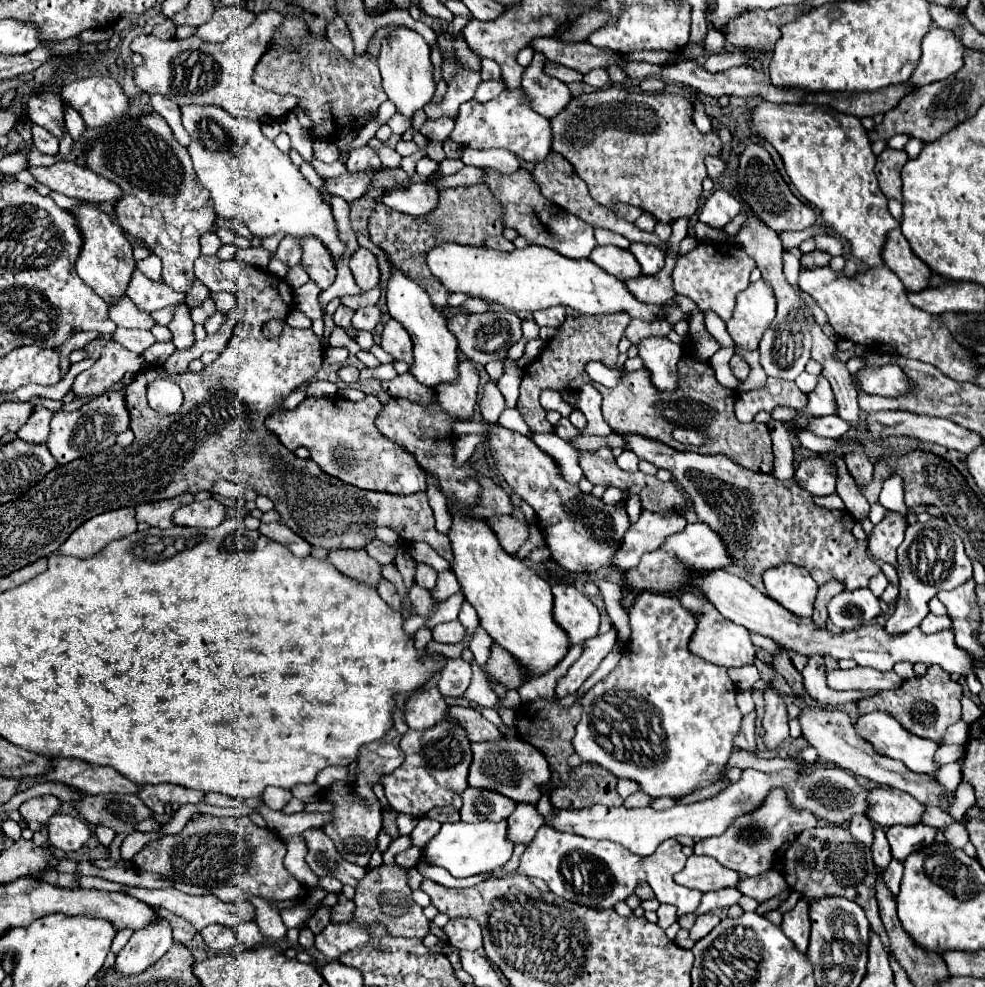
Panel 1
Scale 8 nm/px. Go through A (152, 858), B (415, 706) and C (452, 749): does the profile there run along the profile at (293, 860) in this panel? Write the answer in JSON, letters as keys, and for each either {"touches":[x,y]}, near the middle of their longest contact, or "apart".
{"A":{"touches":[290,872]},"B":"apart","C":"apart"}

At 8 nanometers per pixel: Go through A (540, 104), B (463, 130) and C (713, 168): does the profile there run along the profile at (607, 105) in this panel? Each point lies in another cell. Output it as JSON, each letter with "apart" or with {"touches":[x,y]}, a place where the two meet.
{"A":{"touches":[561,110]},"B":{"touches":[551,133]},"C":{"touches":[705,164]}}

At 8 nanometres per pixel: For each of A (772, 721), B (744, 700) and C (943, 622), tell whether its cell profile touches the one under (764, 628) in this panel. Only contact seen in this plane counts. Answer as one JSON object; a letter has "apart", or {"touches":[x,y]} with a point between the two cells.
{"A":"apart","B":"apart","C":{"touches":[933,632]}}

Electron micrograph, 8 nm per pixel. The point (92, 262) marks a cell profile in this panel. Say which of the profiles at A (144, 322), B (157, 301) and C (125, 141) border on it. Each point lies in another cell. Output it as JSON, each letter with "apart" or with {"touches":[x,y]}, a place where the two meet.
{"A":{"touches":[115,299]},"B":{"touches":[129,282]},"C":{"touches":[118,225]}}

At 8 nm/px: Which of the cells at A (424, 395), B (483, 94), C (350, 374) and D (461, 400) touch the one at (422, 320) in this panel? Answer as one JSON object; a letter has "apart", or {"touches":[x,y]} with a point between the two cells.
{"A":{"touches":[418,381]},"B":"apart","C":"apart","D":{"touches":[450,382]}}

